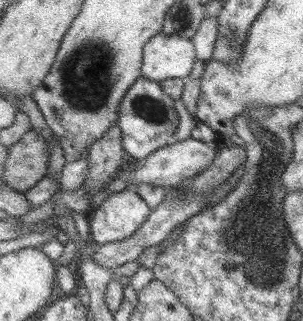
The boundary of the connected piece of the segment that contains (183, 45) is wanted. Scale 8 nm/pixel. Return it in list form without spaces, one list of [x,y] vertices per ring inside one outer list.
[[[160,32],[152,36],[141,51],[141,78],[159,83],[166,79],[186,79],[196,61],[193,46],[188,39],[180,36],[167,36]]]

